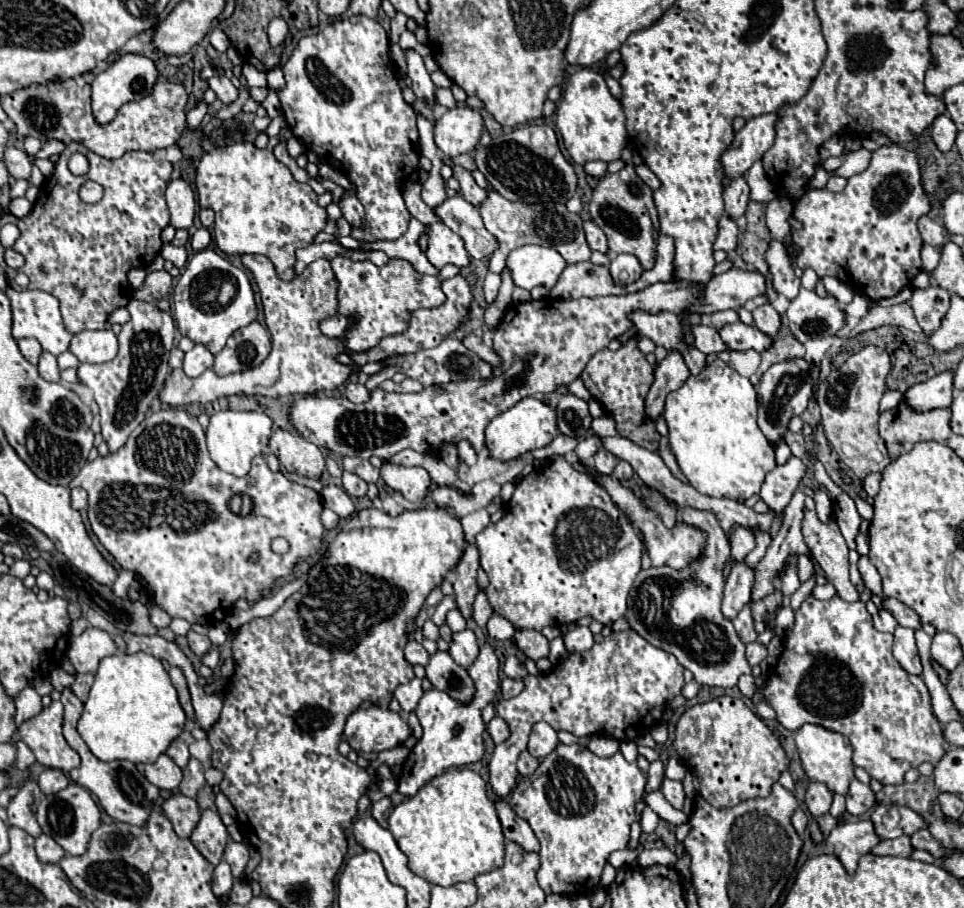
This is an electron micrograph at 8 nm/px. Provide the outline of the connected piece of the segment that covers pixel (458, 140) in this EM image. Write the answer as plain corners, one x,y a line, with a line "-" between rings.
457,106
447,110
435,124
435,144
445,156
459,156
473,152
485,130
479,110
469,106

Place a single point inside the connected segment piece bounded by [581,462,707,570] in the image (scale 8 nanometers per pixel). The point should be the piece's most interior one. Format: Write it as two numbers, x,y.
677,547

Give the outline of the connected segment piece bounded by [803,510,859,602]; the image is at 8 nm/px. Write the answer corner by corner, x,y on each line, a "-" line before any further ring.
805,510
803,518
803,538
811,548
815,562
823,568
827,580
835,586
837,596
845,602
857,602
859,592
849,580
849,560
847,544
835,522
821,524
815,512

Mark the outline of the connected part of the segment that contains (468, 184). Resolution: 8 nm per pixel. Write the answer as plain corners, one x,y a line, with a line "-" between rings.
443,158
443,164
447,164
447,166
451,166
451,168
453,168
453,176
455,176
455,178
457,178
457,182
461,184
463,198
465,198
467,202
471,202
473,206
477,206
477,202
481,202
481,198
485,198
487,190
479,188
479,186
475,184
475,180
473,180
471,172
467,172
467,170
465,170
465,168
461,168
461,166
455,166
449,158

